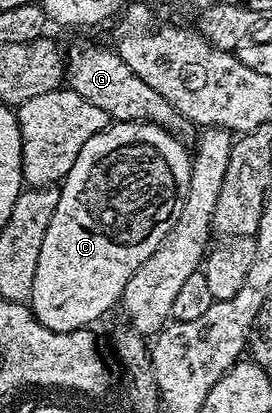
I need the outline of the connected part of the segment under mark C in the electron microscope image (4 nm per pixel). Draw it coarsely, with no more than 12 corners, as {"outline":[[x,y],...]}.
{"outline":[[115,121],[59,187],[29,300],[82,331],[185,205],[191,155]]}

